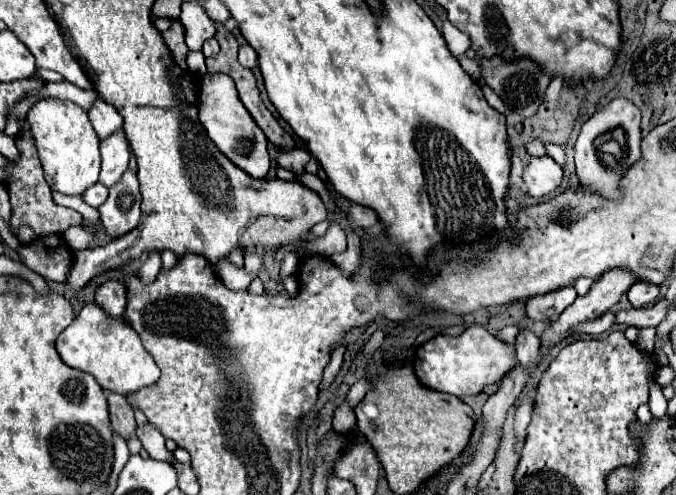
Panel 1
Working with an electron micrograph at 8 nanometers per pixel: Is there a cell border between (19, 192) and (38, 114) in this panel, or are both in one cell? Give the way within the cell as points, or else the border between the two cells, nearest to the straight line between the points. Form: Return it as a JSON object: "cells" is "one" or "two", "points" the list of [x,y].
{"cells":"two","points":[[24,122],[29,127],[30,134],[34,137],[35,147],[42,163],[46,182],[53,191]]}

